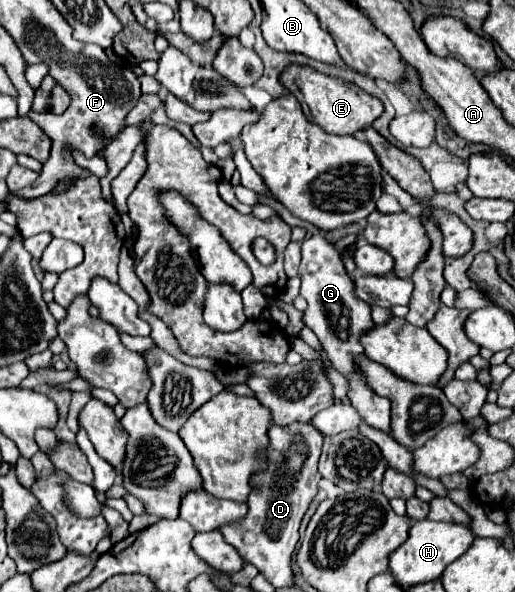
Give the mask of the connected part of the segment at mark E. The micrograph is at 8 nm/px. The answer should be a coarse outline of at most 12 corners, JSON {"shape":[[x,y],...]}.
{"shape":[[288,64],[280,82],[306,118],[356,134],[384,110],[356,84]]}

